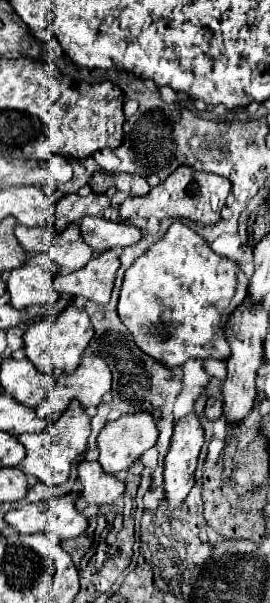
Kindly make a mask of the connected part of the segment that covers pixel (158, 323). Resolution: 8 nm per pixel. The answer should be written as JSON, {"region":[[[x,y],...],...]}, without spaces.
{"region":[[[177,221],[161,241],[157,241],[125,271],[117,311],[123,325],[131,331],[137,347],[167,367],[183,365],[187,359],[227,359],[231,349],[223,327],[229,315],[245,301],[247,285],[249,279],[235,261],[217,255],[201,235]]]}

